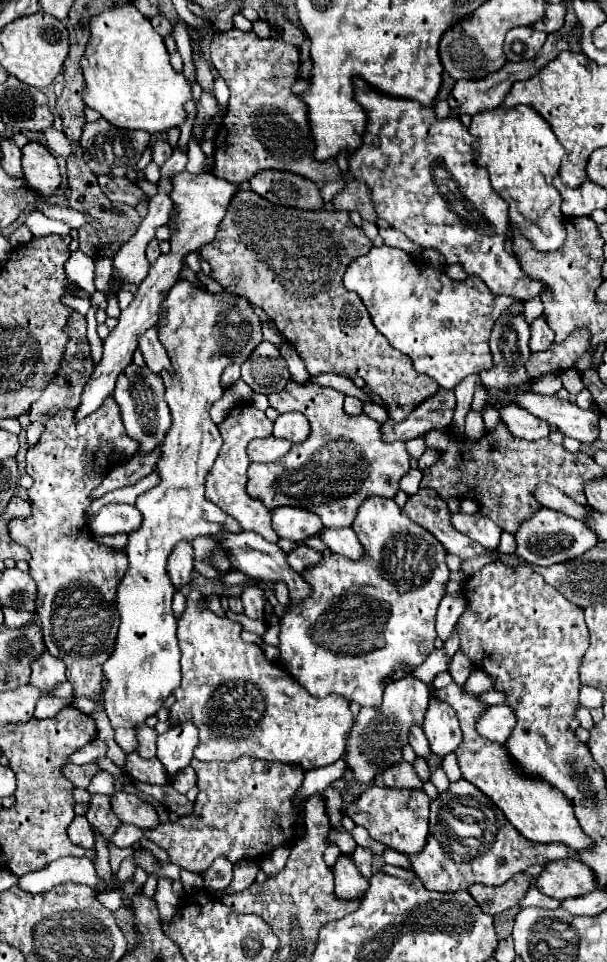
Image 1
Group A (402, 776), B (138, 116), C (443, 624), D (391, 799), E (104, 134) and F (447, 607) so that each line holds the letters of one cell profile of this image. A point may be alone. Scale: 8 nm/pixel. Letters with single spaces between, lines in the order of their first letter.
A
B
C F
D
E

